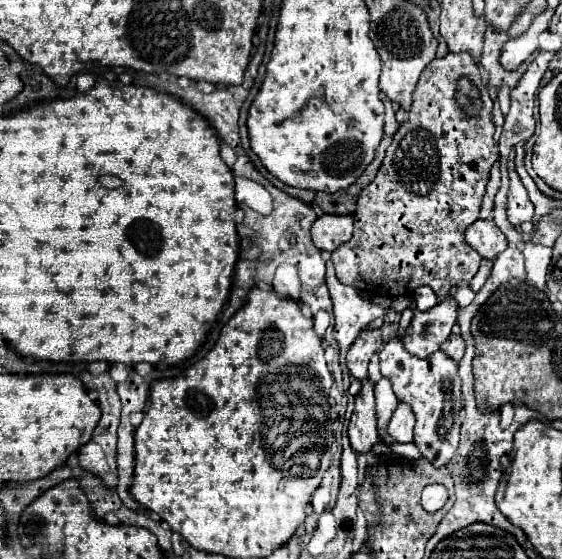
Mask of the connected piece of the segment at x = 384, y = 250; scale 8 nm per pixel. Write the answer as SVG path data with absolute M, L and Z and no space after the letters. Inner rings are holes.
M447 53L443 59L433 59L425 67L413 91L411 111L393 135L393 143L387 149L377 177L357 197L351 241L331 253L331 261L341 283L353 285L371 295L385 293L387 297L411 295L417 287L429 285L439 299L445 299L451 287L471 281L479 269L481 255L465 243L465 229L479 219L479 207L489 181L489 171L499 159L499 147L493 139L495 125L491 121L491 105L489 91L481 83L479 67L469 53ZM463 77L479 89L483 103L481 111L473 117L461 109L455 97L457 81Z

